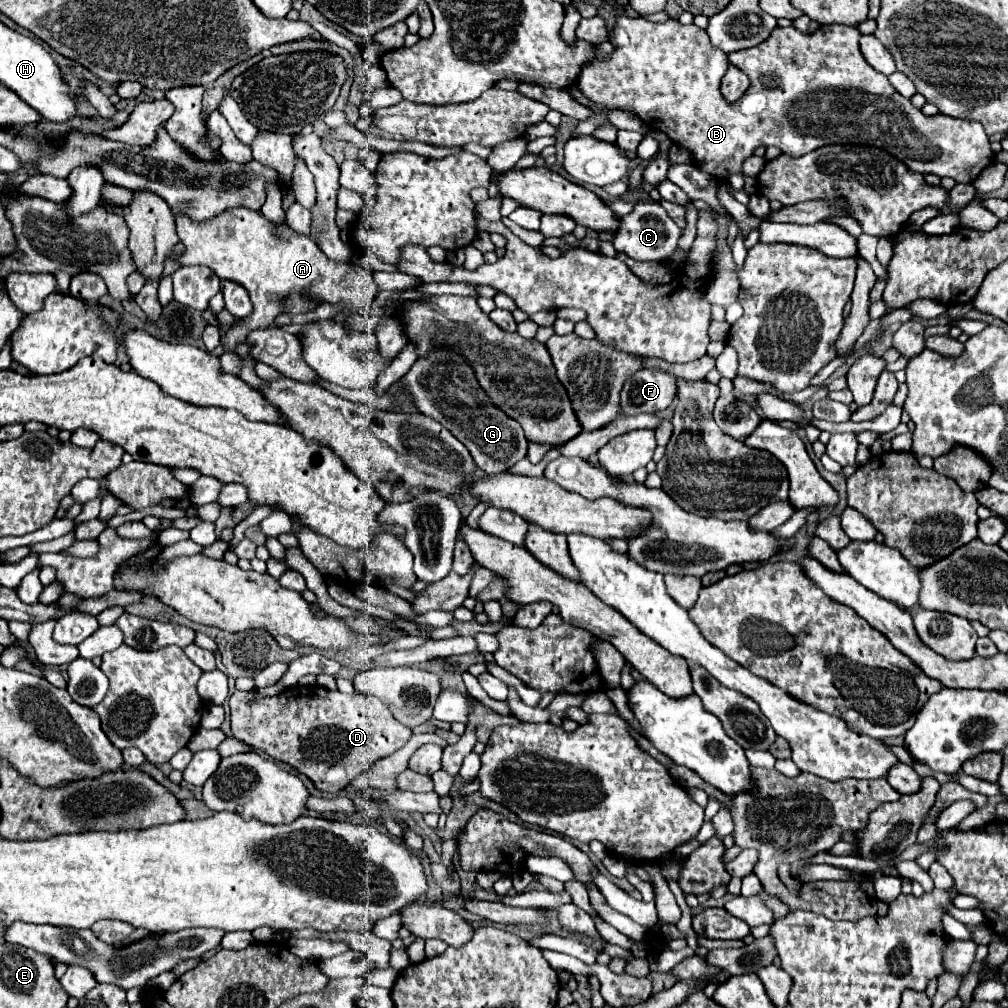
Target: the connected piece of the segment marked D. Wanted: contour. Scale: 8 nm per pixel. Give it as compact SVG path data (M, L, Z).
M294 686L278 696L262 698L254 704L248 704L250 696L252 696L250 692L234 692L228 698L232 736L236 736L238 740L246 742L256 750L266 752L274 760L290 764L300 774L306 774L320 792L344 790L354 778L366 772L368 766L372 766L376 760L394 754L394 750L400 750L412 736L412 730L400 724L388 710L388 706L382 704L380 698L360 692L342 694L338 690L330 692L322 686Z

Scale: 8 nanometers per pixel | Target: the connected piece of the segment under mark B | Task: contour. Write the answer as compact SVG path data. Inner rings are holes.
M622 14L612 32L616 50L610 54L610 60L584 68L578 88L592 102L622 108L640 116L650 128L664 132L674 144L688 148L698 168L718 180L742 172L742 162L758 146L778 146L788 156L804 156L828 144L876 146L904 162L912 172L936 174L940 178L950 176L956 182L976 180L980 172L994 162L994 152L984 128L978 122L958 120L944 114L924 116L922 110L892 88L884 74L876 72L864 60L858 40L860 32L854 26L820 26L812 34L804 34L796 28L776 28L762 44L750 50L730 52L726 58L720 48L710 44L706 30L694 24L684 26L678 20L654 24L644 18L628 18ZM728 60L750 78L748 92L736 104L728 104L720 94L720 80L726 74Z

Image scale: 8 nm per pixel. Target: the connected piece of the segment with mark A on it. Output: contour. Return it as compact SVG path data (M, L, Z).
M232 208L206 222L192 222L186 216L176 216L176 230L186 252L178 256L180 266L208 266L220 280L232 280L244 286L252 298L254 312L248 318L238 320L224 336L222 342L232 352L238 342L246 340L246 334L256 328L266 328L282 314L282 302L294 292L308 292L316 304L336 304L342 314L368 312L374 308L378 286L372 270L358 264L340 264L328 260L320 248L308 238L292 232L286 224L274 226L260 212L248 208Z

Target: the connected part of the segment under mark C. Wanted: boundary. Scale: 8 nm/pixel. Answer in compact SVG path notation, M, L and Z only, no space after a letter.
M638 202L634 212L620 218L622 226L612 240L616 252L624 252L628 258L640 262L664 262L676 250L676 242L680 238L680 228L666 214L666 210L656 202Z

